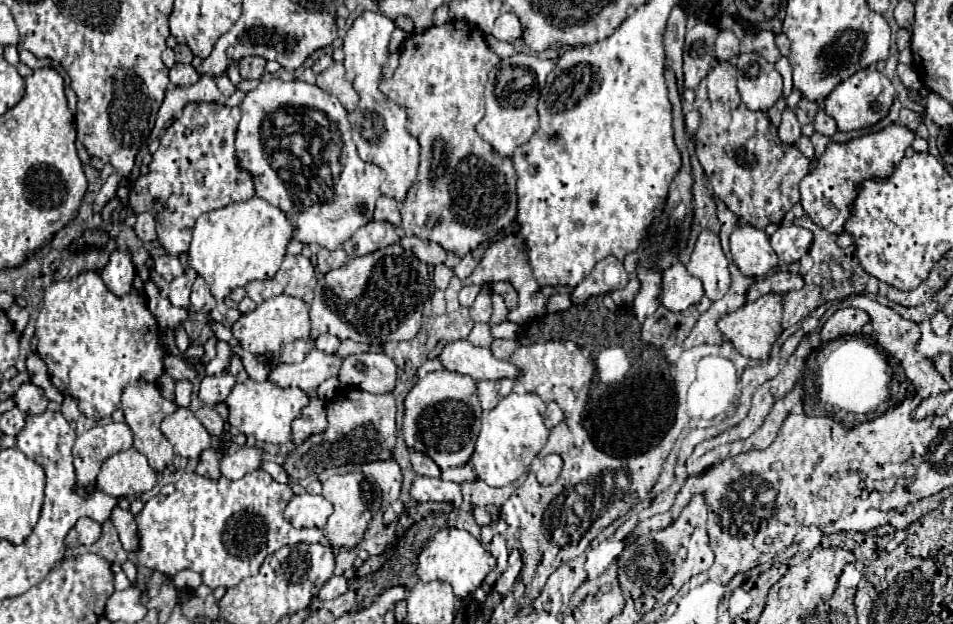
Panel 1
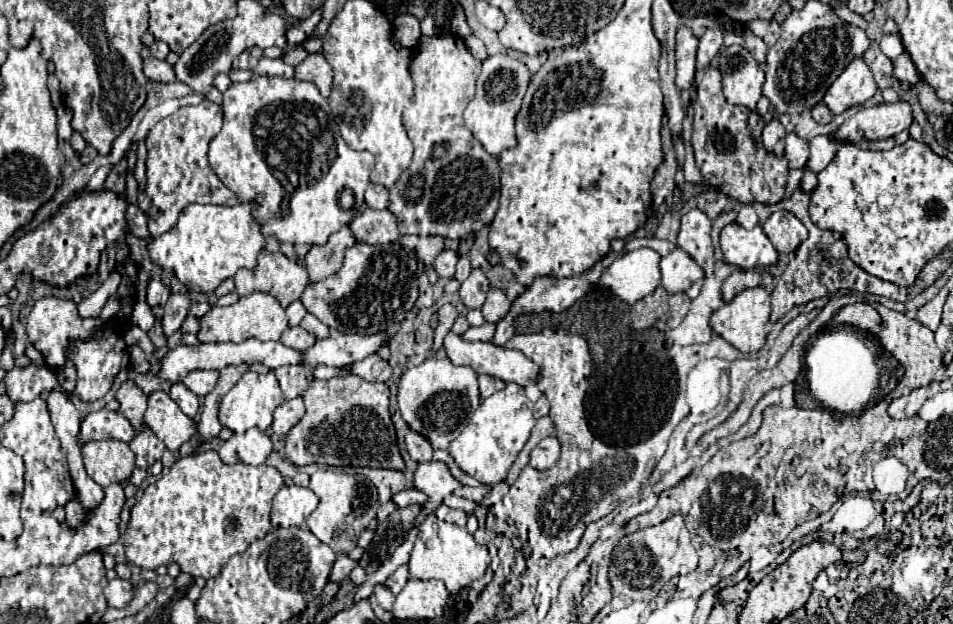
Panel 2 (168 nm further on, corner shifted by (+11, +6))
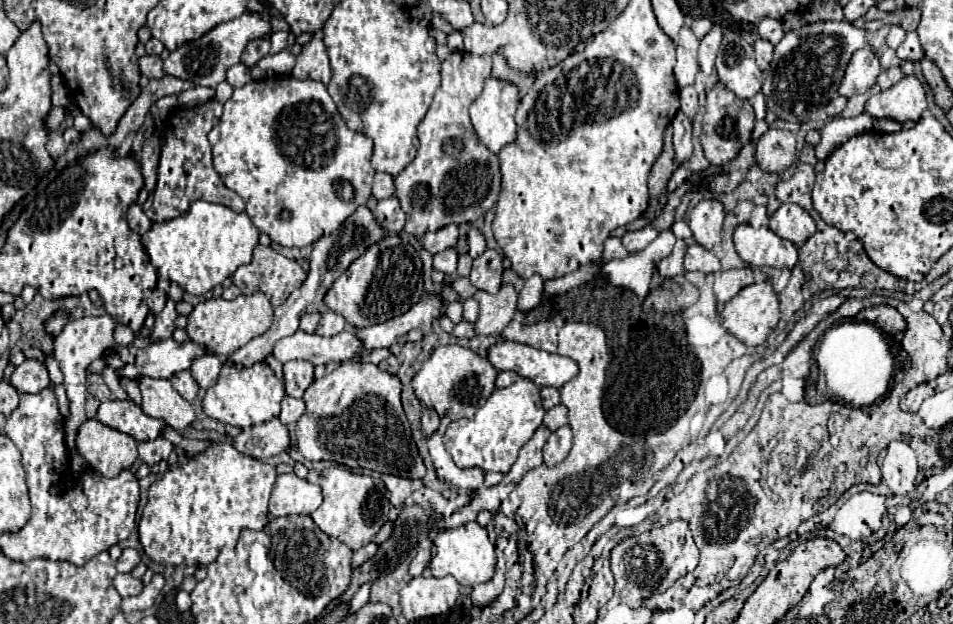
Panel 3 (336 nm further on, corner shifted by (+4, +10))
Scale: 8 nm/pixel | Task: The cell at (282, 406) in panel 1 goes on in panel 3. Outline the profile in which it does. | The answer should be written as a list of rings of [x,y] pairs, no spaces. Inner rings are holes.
[[[224,359],[218,381],[206,391],[202,399],[202,409],[208,417],[218,419],[222,423],[228,423],[234,427],[252,427],[272,417],[278,417],[280,401],[284,395],[286,395],[284,383],[274,375],[274,371],[264,361],[244,367],[236,363],[230,365],[230,361]]]

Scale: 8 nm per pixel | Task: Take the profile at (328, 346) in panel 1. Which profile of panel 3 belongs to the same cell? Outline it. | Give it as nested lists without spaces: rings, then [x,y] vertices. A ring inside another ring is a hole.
[[[308,313],[308,315],[304,315],[304,317],[300,319],[300,329],[302,329],[304,333],[314,333],[318,321],[320,321],[320,313]]]

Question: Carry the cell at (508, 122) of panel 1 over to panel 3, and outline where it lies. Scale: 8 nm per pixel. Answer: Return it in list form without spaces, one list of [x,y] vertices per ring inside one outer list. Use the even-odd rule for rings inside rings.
[[[490,77],[482,95],[470,105],[474,131],[482,145],[498,153],[516,139],[514,113],[518,107],[518,89],[512,83]]]

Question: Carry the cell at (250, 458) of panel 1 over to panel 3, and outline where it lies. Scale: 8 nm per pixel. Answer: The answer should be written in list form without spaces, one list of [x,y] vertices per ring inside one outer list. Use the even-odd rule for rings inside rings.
[[[274,417],[262,425],[244,429],[238,437],[234,437],[234,447],[248,457],[270,459],[290,447],[290,433],[286,425]]]

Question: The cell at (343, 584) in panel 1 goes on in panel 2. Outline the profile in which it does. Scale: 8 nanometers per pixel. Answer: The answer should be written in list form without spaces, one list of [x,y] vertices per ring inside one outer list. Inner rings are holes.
[[[339,555],[337,561],[333,563],[331,573],[329,573],[329,581],[333,581],[333,583],[343,581],[345,577],[349,577],[349,573],[351,573],[351,569],[353,569],[355,565],[357,565],[357,563],[351,561],[347,555]]]

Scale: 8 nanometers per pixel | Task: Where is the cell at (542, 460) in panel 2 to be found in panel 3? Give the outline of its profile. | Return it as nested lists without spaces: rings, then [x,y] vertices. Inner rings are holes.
[[[568,425],[552,431],[550,439],[544,445],[544,463],[546,465],[558,465],[566,459],[572,445],[572,429]]]

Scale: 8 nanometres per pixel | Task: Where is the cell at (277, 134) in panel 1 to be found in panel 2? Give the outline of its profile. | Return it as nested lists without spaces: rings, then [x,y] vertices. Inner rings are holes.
[[[253,75],[247,83],[233,83],[223,93],[223,129],[209,145],[209,163],[223,185],[237,193],[239,201],[251,201],[263,193],[265,199],[255,209],[265,235],[277,237],[281,243],[307,243],[325,245],[331,233],[337,233],[347,225],[363,205],[363,193],[369,185],[369,175],[375,167],[375,157],[367,151],[353,151],[341,137],[335,115],[329,109],[329,101],[309,81]],[[351,189],[355,195],[355,207],[345,211],[339,207],[339,193]]]

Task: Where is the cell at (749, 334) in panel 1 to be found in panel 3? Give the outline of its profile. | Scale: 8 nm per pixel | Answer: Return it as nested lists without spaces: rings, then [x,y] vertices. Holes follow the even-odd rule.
[[[768,281],[764,283],[754,283],[748,285],[746,289],[738,291],[724,307],[724,311],[720,313],[720,323],[726,331],[730,331],[734,337],[738,337],[742,343],[746,343],[748,347],[758,347],[766,343],[766,337],[776,329],[778,325],[778,295],[774,293],[772,285]]]

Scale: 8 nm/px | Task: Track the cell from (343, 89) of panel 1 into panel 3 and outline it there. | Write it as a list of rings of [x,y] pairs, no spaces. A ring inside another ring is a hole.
[[[316,31],[312,39],[302,45],[300,55],[296,57],[296,65],[292,69],[292,77],[296,79],[314,79],[328,83],[332,77],[330,59],[326,55],[326,47],[322,43],[322,31]]]

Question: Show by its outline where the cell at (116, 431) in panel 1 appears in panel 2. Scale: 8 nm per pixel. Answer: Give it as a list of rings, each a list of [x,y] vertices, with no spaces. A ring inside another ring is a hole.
[[[107,409],[89,413],[83,419],[79,435],[77,435],[81,445],[85,445],[89,441],[103,441],[109,437],[129,443],[135,437],[135,431],[133,431],[131,423],[121,413],[107,411]]]

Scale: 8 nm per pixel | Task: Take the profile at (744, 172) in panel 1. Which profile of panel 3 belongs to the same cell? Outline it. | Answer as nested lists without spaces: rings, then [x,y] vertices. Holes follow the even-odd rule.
[[[716,83],[712,91],[706,95],[706,115],[702,119],[702,147],[706,159],[714,167],[728,165],[738,155],[738,151],[748,143],[752,127],[754,127],[752,105],[744,99],[738,99],[722,83]]]

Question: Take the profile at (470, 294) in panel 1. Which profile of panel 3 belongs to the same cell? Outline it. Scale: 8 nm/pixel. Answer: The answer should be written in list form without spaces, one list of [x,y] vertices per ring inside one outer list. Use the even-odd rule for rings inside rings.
[[[472,227],[470,231],[468,231],[468,245],[470,245],[470,255],[472,257],[478,257],[478,255],[482,255],[484,251],[486,251],[486,239],[484,239],[484,235],[482,235],[482,231],[480,229],[476,229],[476,227]]]

